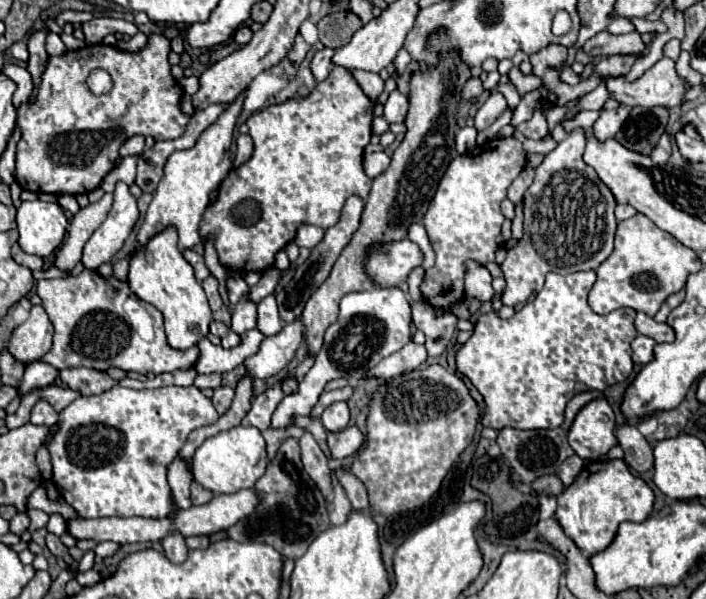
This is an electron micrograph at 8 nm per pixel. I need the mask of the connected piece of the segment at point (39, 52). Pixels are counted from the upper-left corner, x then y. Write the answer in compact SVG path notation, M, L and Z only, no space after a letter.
M35 31L27 39L27 45L29 45L27 71L33 75L33 81L35 81L35 91L33 91L29 101L35 101L35 93L37 93L37 87L39 87L39 81L41 81L41 73L45 71L45 65L47 65L47 59L49 59L49 55L45 51L45 35L47 35L47 31Z

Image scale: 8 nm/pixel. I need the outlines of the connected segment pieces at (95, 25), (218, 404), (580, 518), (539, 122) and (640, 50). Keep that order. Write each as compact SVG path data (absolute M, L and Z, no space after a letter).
M99 17L99 19L91 19L89 23L83 23L83 33L85 33L87 45L97 45L97 43L103 43L103 39L109 33L121 33L121 35L133 37L135 33L139 33L139 29L135 23L129 23L123 19Z
M217 387L217 389L215 389L213 405L215 405L215 409L217 409L219 415L223 415L223 413L229 409L229 405L231 405L231 401L233 401L233 395L235 395L235 391L233 391L231 387Z
M603 459L587 463L577 479L557 497L555 519L581 551L595 555L611 545L623 521L645 521L653 511L653 503L651 487L639 475L633 475L623 459Z
M545 101L545 105L541 105L541 109L537 109L537 113L533 113L533 117L521 125L521 133L527 139L543 139L547 135L547 119L545 119L543 111L551 109L551 107L553 107L553 103Z
M607 31L597 33L595 37L591 37L583 51L593 55L593 57L609 57L609 55L635 55L635 57L643 57L645 53L645 43L641 39L641 35L637 31L627 33L627 35L611 35Z

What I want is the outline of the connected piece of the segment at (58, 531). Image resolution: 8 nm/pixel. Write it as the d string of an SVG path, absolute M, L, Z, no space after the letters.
M53 513L51 517L49 517L49 523L47 523L47 531L51 531L51 533L55 533L55 535L63 535L67 529L65 529L65 519L61 517L61 515L57 515L57 513Z

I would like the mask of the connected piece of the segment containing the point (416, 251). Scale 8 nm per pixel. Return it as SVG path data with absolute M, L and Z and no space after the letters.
M409 239L399 243L387 243L371 249L367 255L367 273L373 277L375 285L395 287L405 281L407 275L419 267L423 261L423 251Z

